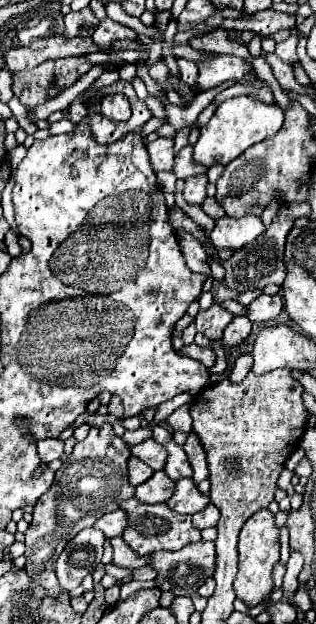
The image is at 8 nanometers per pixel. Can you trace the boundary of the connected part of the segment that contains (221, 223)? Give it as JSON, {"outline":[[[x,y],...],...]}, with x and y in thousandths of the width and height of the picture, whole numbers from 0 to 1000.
{"outline":[[[706,345],[680,351],[680,364],[661,373],[668,389],[680,399],[763,399],[769,393],[794,389],[807,380],[820,380],[839,370],[820,348],[763,348],[737,351],[725,345]]]}

